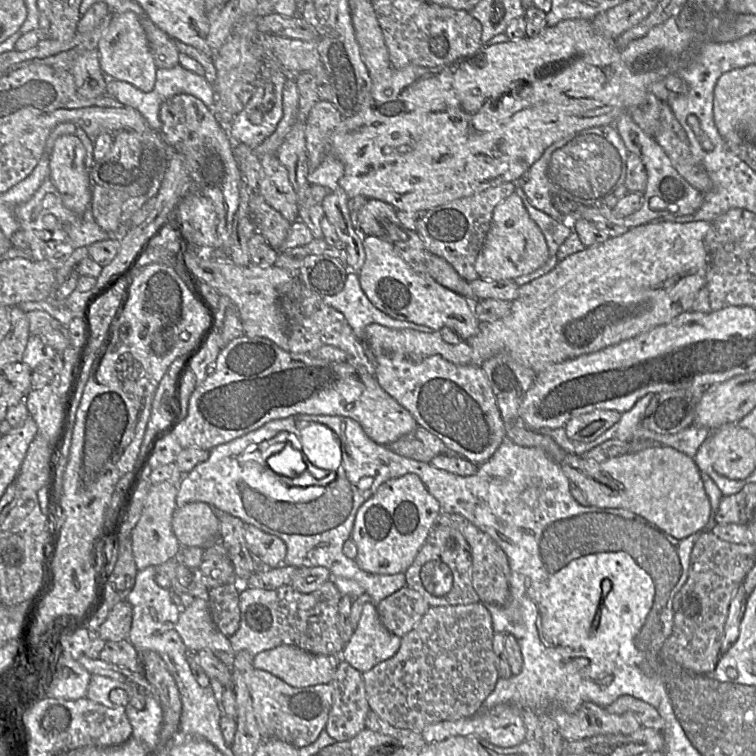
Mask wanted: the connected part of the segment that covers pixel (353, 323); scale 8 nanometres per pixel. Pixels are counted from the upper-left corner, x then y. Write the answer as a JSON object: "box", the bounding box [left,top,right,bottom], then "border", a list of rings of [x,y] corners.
{"box":[323,271,433,338],"border":[[[349,271],[344,288],[333,296],[323,296],[327,305],[341,312],[354,333],[364,338],[365,328],[370,324],[379,324],[390,329],[411,329],[423,333],[433,332],[427,326],[400,321],[376,308],[363,292],[358,274]]]}

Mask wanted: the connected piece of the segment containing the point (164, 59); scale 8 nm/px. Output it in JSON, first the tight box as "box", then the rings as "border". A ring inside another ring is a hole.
{"box":[140,16,180,69],"border":[[[147,16],[140,17],[146,33],[149,48],[155,65],[159,69],[172,69],[179,65],[180,53],[176,41],[158,28]]]}

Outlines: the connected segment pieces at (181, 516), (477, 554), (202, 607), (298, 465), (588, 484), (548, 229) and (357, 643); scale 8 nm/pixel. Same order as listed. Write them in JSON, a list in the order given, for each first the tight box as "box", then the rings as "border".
[{"box":[172,502,221,547],"border":[[[205,502],[176,508],[172,529],[181,547],[207,547],[221,543],[219,513]]]},{"box":[436,512,510,606],"border":[[[442,512],[436,526],[448,526],[458,530],[468,543],[472,558],[472,584],[479,602],[486,606],[504,606],[510,596],[510,566],[507,555],[497,542],[459,514]]]},{"box":[176,598,234,652],"border":[[[195,598],[193,603],[181,611],[176,630],[179,633],[184,645],[193,652],[212,651],[216,652],[234,652],[229,637],[222,634],[215,626],[207,598]]]},{"box":[267,433,306,478],"border":[[[289,433],[288,440],[292,443],[285,445],[285,448],[279,453],[268,457],[267,465],[273,471],[289,478],[294,478],[297,473],[303,473],[306,470],[306,458],[301,451],[301,444],[297,436]]]},{"box":[507,418,715,539],"border":[[[519,418],[507,423],[507,437],[520,446],[543,450],[562,468],[571,484],[584,492],[590,504],[588,506],[629,510],[677,539],[702,533],[715,522],[715,511],[705,491],[702,472],[697,467],[693,456],[663,446],[652,446],[599,463],[585,459],[583,455],[577,456],[565,451],[550,436],[528,428]]]},{"box":[513,187,572,286],"border":[[[519,187],[515,190],[514,193],[518,194],[523,199],[524,205],[527,209],[529,216],[542,231],[549,250],[549,258],[542,267],[528,275],[520,276],[513,279],[513,281],[520,286],[529,283],[543,276],[544,274],[549,273],[555,268],[555,266],[559,262],[557,258],[557,252],[559,250],[559,247],[571,234],[572,227],[570,223],[565,221],[557,221],[546,213],[530,205],[527,200],[527,197],[524,195],[523,191]]]},{"box":[340,601,401,673],"border":[[[372,601],[363,607],[357,628],[351,639],[345,644],[340,657],[361,673],[371,670],[379,663],[392,658],[399,650],[401,637],[390,633],[381,623],[376,604]]]}]

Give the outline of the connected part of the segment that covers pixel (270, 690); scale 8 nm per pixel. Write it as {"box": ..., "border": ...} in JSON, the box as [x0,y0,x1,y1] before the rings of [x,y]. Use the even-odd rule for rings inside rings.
{"box":[244,668,332,749],"border":[[[252,668],[244,673],[254,715],[264,739],[277,739],[298,749],[314,743],[324,730],[332,707],[332,686],[293,687],[271,673]]]}

